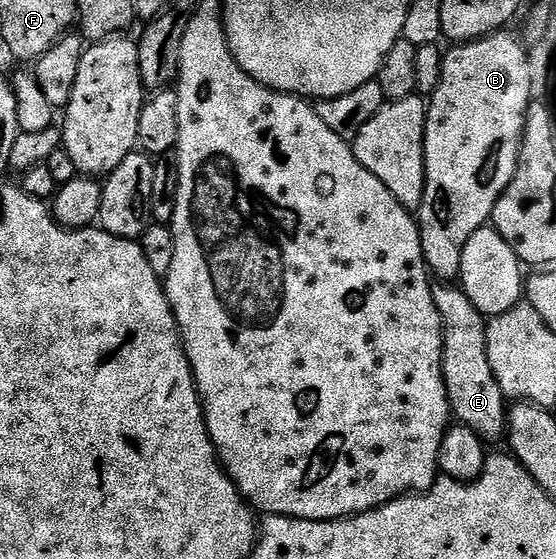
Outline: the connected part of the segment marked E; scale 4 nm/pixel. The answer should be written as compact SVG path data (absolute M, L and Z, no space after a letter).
M434 286L433 296L443 325L443 381L452 418L460 426L473 430L486 444L492 445L496 439L504 440L509 413L503 389L499 389L499 381L495 381L495 373L491 373L491 361L487 361L487 319L460 286Z

